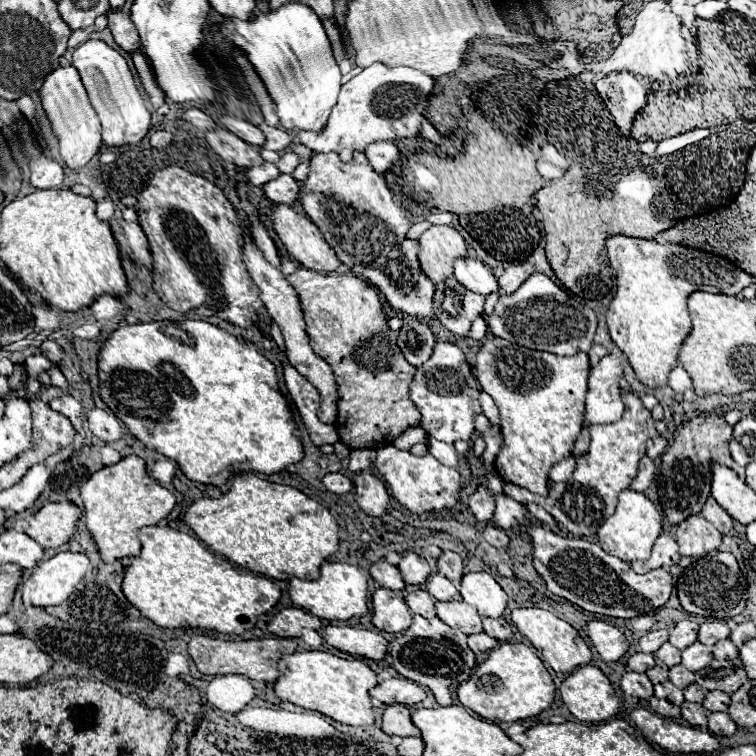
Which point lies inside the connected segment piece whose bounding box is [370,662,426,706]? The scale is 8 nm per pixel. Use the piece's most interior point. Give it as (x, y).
(390, 690)

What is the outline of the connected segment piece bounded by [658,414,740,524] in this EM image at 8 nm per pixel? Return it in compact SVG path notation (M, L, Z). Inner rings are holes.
M718 414L694 416L678 430L674 442L662 454L662 464L658 474L660 506L670 524L680 524L688 516L700 514L704 502L710 496L710 482L712 482L710 460L716 460L718 464L726 464L736 472L740 470L740 466L730 458L728 452L730 438L732 438L732 426L728 426L724 418Z

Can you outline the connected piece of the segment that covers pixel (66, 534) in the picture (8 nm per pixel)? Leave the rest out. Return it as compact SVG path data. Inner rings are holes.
M72 502L44 504L30 520L26 534L42 548L60 548L70 542L80 520L80 508Z

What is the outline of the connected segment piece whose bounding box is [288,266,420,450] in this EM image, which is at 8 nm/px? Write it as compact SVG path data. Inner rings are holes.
M298 266L294 274L288 276L288 282L298 292L306 334L310 338L310 346L314 354L324 358L338 384L338 418L334 428L340 436L340 442L348 448L384 448L392 444L406 428L420 424L420 412L416 404L410 400L410 382L416 374L416 368L406 362L402 350L396 344L398 334L388 328L386 312L382 308L378 292L366 284L362 278L352 274L320 274Z

